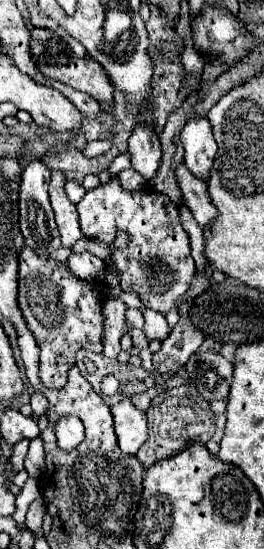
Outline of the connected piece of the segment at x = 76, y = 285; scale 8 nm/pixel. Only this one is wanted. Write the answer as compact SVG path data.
M23 246L19 252L19 308L25 316L41 348L39 376L47 388L63 388L69 368L75 364L75 354L81 348L101 352L103 336L103 282L83 282L65 270L65 264L55 262L51 256L37 254Z

